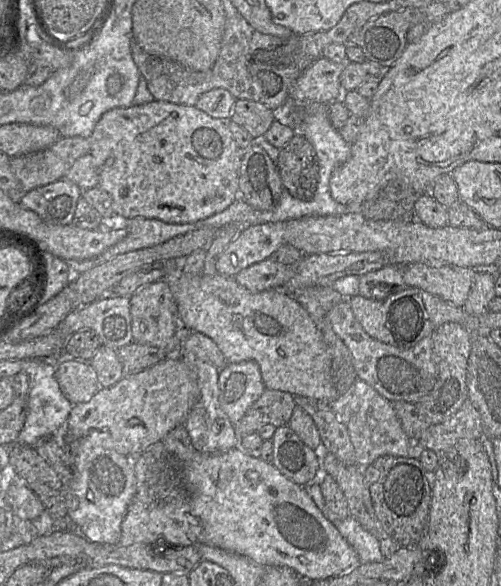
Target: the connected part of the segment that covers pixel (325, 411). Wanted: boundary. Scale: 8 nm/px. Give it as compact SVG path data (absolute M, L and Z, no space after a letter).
M294 396L294 402L312 417L319 431L323 450L333 453L345 465L356 465L355 450L347 427L331 409L331 402L303 396Z

